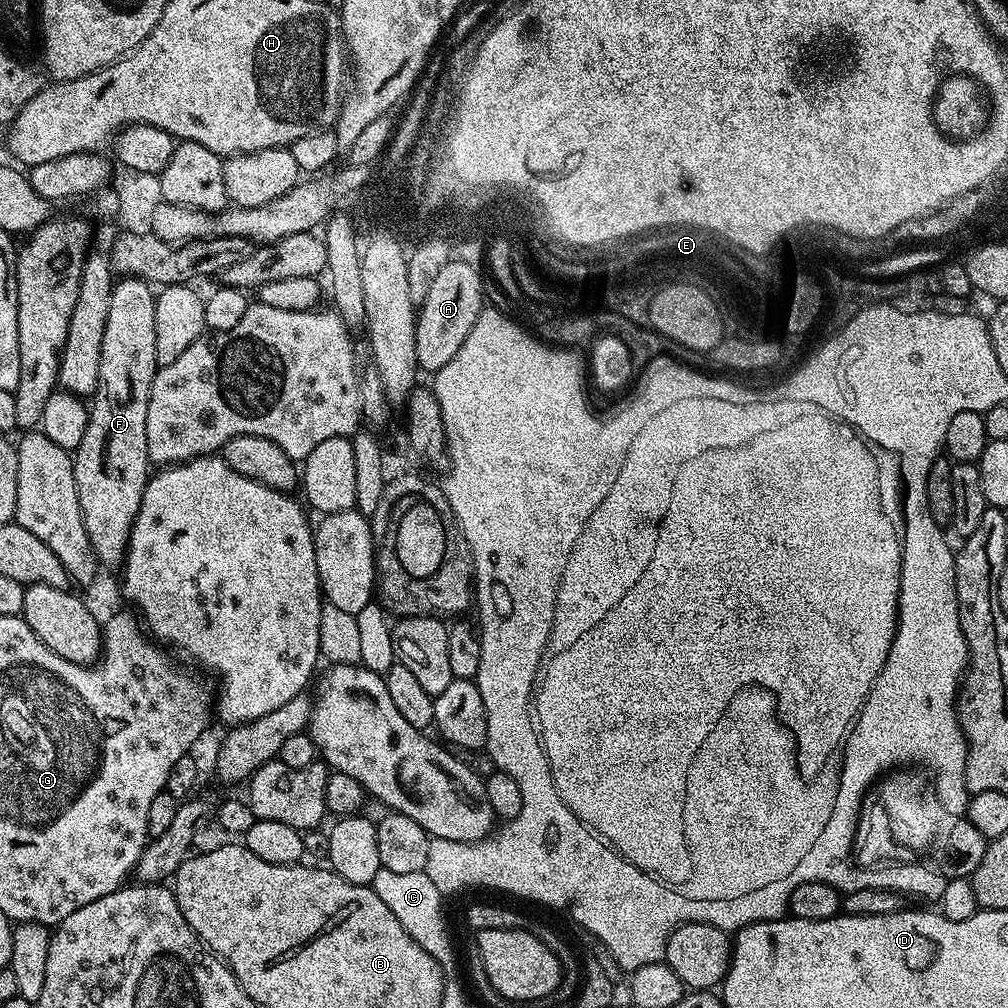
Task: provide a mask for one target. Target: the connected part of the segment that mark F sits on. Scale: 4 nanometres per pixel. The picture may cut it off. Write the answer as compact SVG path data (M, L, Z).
M136 276L117 279L110 294L110 314L106 314L106 330L102 334L102 354L98 362L98 386L90 397L86 435L74 450L72 469L78 490L78 502L97 561L108 568L123 565L128 554L128 539L134 518L142 506L142 494L150 479L150 461L146 450L146 410L150 406L150 386L156 377L154 354L154 306L157 293L153 285Z

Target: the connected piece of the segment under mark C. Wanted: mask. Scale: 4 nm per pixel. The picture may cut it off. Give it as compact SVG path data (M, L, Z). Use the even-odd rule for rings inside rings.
M380 868L370 886L382 902L386 902L386 906L394 911L395 917L402 923L406 932L438 962L443 970L444 984L456 984L456 988L466 988L458 973L456 954L444 916L441 896L443 893L440 886L431 881L428 873L425 871L395 873L392 870Z

